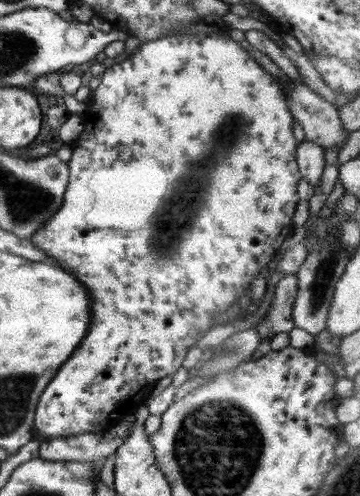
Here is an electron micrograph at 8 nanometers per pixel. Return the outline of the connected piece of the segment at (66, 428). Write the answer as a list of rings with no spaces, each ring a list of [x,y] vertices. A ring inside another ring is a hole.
[[[227,27],[222,30],[221,35],[215,32],[204,34],[203,37],[197,34],[178,34],[143,42],[132,55],[126,57],[125,61],[122,61],[120,64],[116,63],[116,65],[107,69],[104,75],[101,76],[100,85],[92,91],[91,98],[87,102],[87,108],[80,115],[84,122],[84,131],[80,134],[80,137],[71,144],[71,159],[67,162],[69,167],[69,184],[63,195],[61,208],[58,210],[58,213],[52,217],[52,220],[44,222],[43,226],[35,231],[36,235],[32,235],[30,239],[34,247],[45,251],[46,255],[49,255],[51,259],[55,259],[55,261],[59,263],[58,266],[60,268],[68,272],[68,275],[72,275],[74,279],[77,279],[84,285],[84,287],[90,291],[89,294],[90,297],[92,297],[92,321],[90,321],[90,325],[88,325],[88,333],[84,335],[84,341],[82,341],[80,347],[74,351],[74,355],[70,355],[70,359],[58,368],[56,375],[48,382],[48,385],[44,388],[39,402],[37,403],[33,426],[35,439],[42,442],[56,438],[72,437],[82,433],[102,432],[118,424],[120,419],[136,415],[137,409],[144,405],[146,396],[168,381],[182,367],[182,361],[184,361],[188,349],[194,345],[201,344],[201,339],[205,333],[216,325],[213,319],[215,319],[217,315],[224,313],[233,304],[233,301],[236,301],[245,291],[249,291],[254,278],[268,266],[277,255],[282,242],[293,233],[294,226],[292,220],[295,213],[294,210],[299,201],[296,187],[298,181],[303,177],[299,172],[296,157],[296,150],[299,142],[294,138],[294,134],[292,134],[292,125],[294,125],[295,119],[289,110],[287,97],[281,84],[278,78],[267,73],[248,51],[244,50],[242,46],[230,38]],[[188,181],[200,183],[200,189],[178,189],[178,187],[182,187],[182,185],[188,183]],[[140,229],[142,229],[142,235],[120,235],[120,233],[140,231]]]

